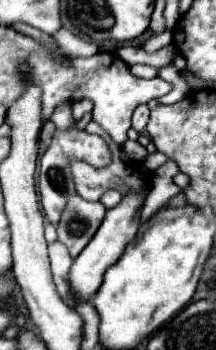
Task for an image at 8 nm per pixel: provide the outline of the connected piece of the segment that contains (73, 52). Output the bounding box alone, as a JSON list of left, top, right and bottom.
[54,29,98,57]

